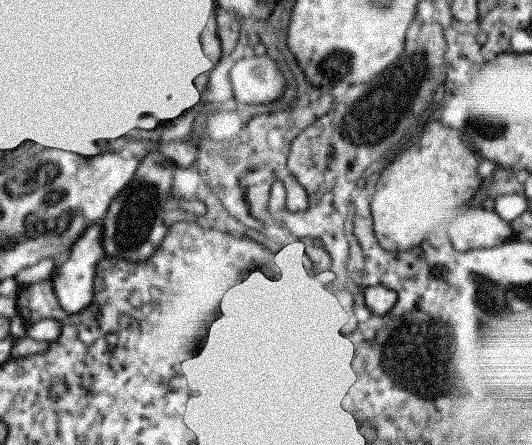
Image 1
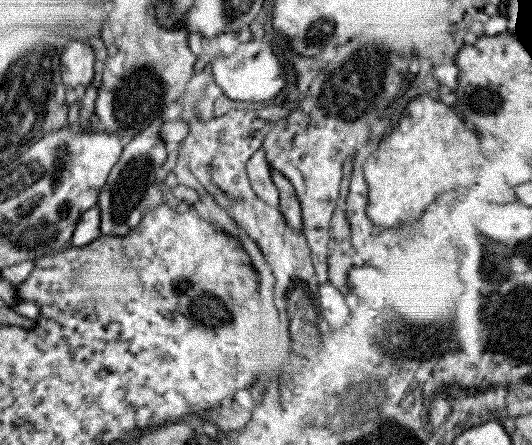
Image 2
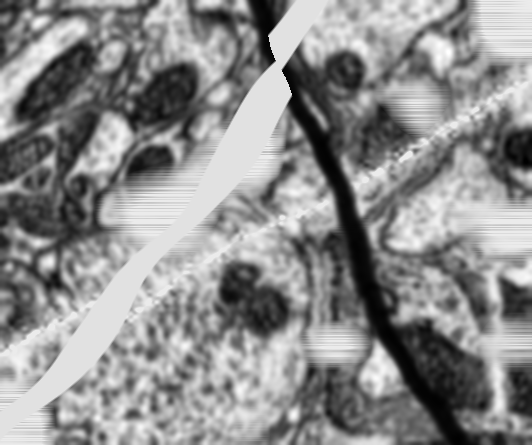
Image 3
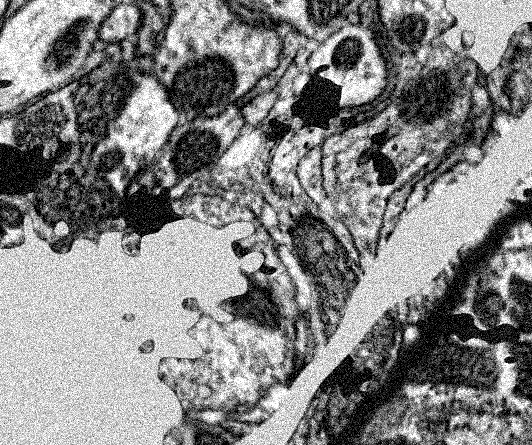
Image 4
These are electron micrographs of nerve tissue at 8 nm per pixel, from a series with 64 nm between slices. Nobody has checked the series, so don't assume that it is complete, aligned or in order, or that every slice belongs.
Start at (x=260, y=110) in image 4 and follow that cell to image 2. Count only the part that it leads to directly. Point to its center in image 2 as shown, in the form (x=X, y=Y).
(x=175, y=132)

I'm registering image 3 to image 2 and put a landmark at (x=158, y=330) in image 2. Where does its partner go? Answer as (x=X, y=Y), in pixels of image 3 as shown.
(x=221, y=347)

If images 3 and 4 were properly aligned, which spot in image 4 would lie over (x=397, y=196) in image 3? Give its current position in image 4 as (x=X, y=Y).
(x=431, y=170)

